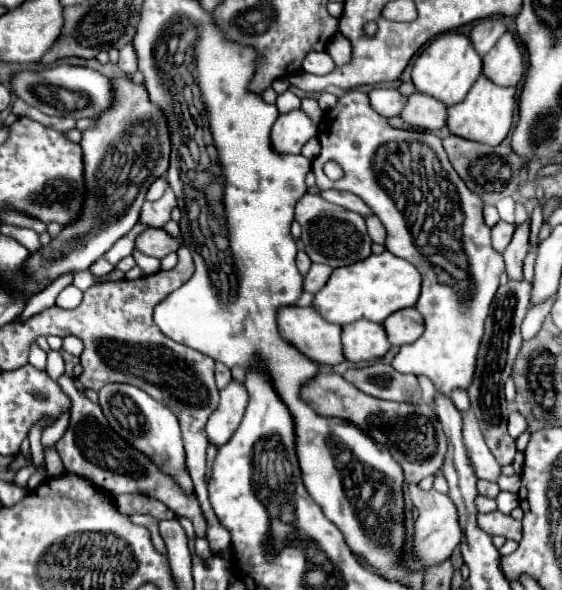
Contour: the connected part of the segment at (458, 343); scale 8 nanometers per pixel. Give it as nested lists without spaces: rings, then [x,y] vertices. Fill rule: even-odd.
[[[348,91],[338,99],[334,109],[324,113],[318,125],[318,139],[322,151],[312,161],[318,189],[350,191],[364,199],[388,231],[386,249],[410,261],[422,275],[422,291],[414,307],[424,317],[426,329],[420,339],[400,347],[392,367],[400,373],[430,377],[434,387],[444,395],[450,395],[454,387],[468,389],[484,321],[500,275],[504,273],[504,257],[492,247],[490,229],[484,223],[484,203],[460,181],[436,135],[390,127],[370,107],[368,95],[362,91]],[[328,159],[336,159],[342,165],[344,177],[340,181],[330,181],[324,175],[322,165]],[[422,183],[428,183],[428,223],[408,223],[408,217],[418,217],[420,213],[426,217],[426,209],[422,209],[422,203],[426,207],[426,201],[422,201]],[[456,207],[464,213],[458,233]],[[428,251],[440,253],[432,259]]]

